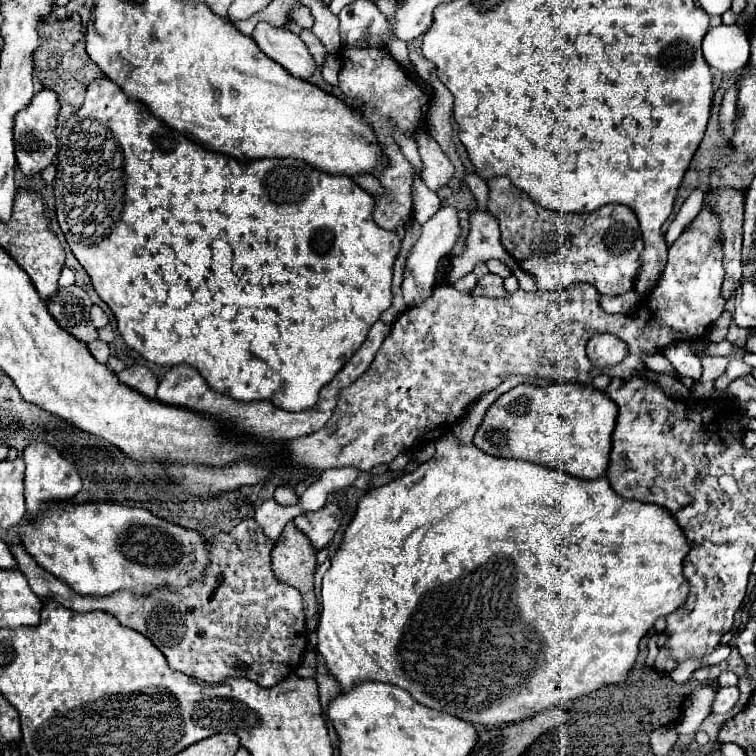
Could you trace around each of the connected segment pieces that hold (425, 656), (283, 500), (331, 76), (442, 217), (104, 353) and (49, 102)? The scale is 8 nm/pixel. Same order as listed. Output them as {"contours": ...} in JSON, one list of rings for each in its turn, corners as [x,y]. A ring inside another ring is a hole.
{"contours":[[[[448,433],[436,441],[436,455],[430,461],[388,485],[370,489],[358,501],[356,515],[322,579],[322,613],[318,619],[316,649],[324,657],[328,673],[344,691],[354,689],[362,681],[380,681],[402,687],[422,705],[446,711],[464,721],[498,725],[526,719],[548,707],[558,707],[570,699],[588,695],[602,685],[622,683],[626,679],[638,657],[640,639],[658,617],[666,617],[688,597],[688,583],[682,575],[682,561],[688,551],[690,545],[668,511],[658,505],[618,497],[606,477],[584,481],[560,469],[548,469],[530,461],[490,457],[476,445],[460,445],[456,437]],[[486,595],[490,595],[488,603],[484,601]]],[[[290,485],[276,487],[274,497],[276,497],[276,501],[278,501],[280,505],[292,505],[292,503],[298,501],[298,497],[296,497],[296,493],[294,493],[294,487],[290,487]],[[278,489],[280,489],[280,491],[278,491]]],[[[328,54],[322,66],[322,76],[334,87],[338,86],[338,73],[341,66],[342,62],[337,54]]],[[[454,205],[440,207],[440,211],[436,211],[436,215],[432,215],[422,225],[422,235],[416,241],[414,251],[410,253],[410,257],[406,261],[406,271],[404,271],[402,293],[404,293],[404,301],[408,307],[414,307],[414,305],[422,303],[426,297],[430,297],[430,293],[434,289],[434,281],[436,281],[438,263],[446,253],[452,251],[458,237],[460,237],[460,223],[458,223],[458,207],[454,207]]],[[[94,341],[94,343],[88,343],[88,349],[90,349],[90,353],[96,357],[96,361],[100,361],[100,363],[106,363],[108,361],[108,357],[110,357],[110,347],[108,347],[108,343],[104,343],[104,341]]],[[[42,89],[34,95],[30,105],[16,115],[16,119],[14,119],[16,159],[18,159],[18,167],[24,175],[32,177],[54,163],[54,157],[58,152],[58,137],[54,133],[58,127],[58,113],[60,113],[60,103],[58,103],[56,93],[50,89]]]]}

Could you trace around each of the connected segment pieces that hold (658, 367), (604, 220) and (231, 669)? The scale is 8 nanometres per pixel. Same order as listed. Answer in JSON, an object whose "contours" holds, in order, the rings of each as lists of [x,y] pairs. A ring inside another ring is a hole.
{"contours":[[[[660,353],[660,355],[650,355],[646,357],[646,365],[650,371],[654,373],[664,373],[664,375],[670,375],[670,377],[676,377],[676,369],[674,365]]],[[[494,177],[488,183],[488,189],[490,189],[490,201],[488,201],[488,211],[498,219],[500,223],[500,231],[502,231],[502,245],[508,249],[508,253],[516,259],[516,263],[520,265],[520,269],[528,271],[534,279],[536,279],[536,285],[538,289],[544,289],[544,291],[560,291],[560,289],[566,289],[568,285],[572,283],[578,283],[578,281],[584,281],[584,283],[590,283],[594,285],[602,295],[622,295],[626,293],[628,289],[634,287],[636,283],[636,277],[638,277],[638,271],[640,271],[640,253],[644,249],[644,241],[642,241],[642,233],[640,233],[640,225],[638,225],[638,219],[634,215],[634,211],[626,205],[604,205],[592,213],[558,213],[558,211],[550,211],[550,209],[544,209],[540,207],[538,203],[534,203],[524,191],[520,191],[518,187],[514,187],[510,183],[508,177]]],[[[246,519],[238,523],[232,531],[228,533],[218,533],[210,541],[210,557],[212,565],[208,571],[208,577],[200,583],[190,583],[186,589],[180,593],[172,593],[168,589],[158,589],[146,597],[134,597],[128,591],[118,591],[114,595],[106,597],[90,597],[90,595],[78,595],[68,583],[58,581],[54,575],[46,573],[30,553],[24,551],[22,545],[8,545],[10,553],[16,559],[18,569],[24,573],[28,579],[30,589],[40,597],[40,599],[56,599],[64,607],[72,611],[106,611],[116,615],[116,619],[146,635],[168,659],[168,665],[174,671],[182,671],[190,677],[196,677],[200,681],[222,681],[226,677],[246,677],[262,687],[272,687],[280,683],[282,679],[290,677],[296,667],[302,661],[302,655],[308,647],[308,631],[306,631],[306,613],[304,613],[304,601],[298,589],[282,583],[270,565],[270,551],[274,547],[274,541],[268,539],[258,523],[254,519]]]]}

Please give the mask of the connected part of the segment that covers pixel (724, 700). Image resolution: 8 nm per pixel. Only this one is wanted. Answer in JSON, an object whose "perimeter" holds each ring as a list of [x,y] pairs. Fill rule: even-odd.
{"perimeter":[[[722,687],[718,691],[718,695],[716,695],[714,705],[712,705],[712,713],[718,713],[718,715],[728,713],[736,705],[738,695],[740,695],[740,689],[738,687]]]}

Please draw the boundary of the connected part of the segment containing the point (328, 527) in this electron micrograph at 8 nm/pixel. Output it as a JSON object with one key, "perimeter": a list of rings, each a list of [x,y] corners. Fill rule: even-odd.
{"perimeter":[[[334,504],[324,505],[318,511],[306,511],[294,519],[294,525],[308,535],[312,545],[316,549],[322,549],[328,545],[328,541],[334,537],[336,529],[342,523],[343,513]]]}

